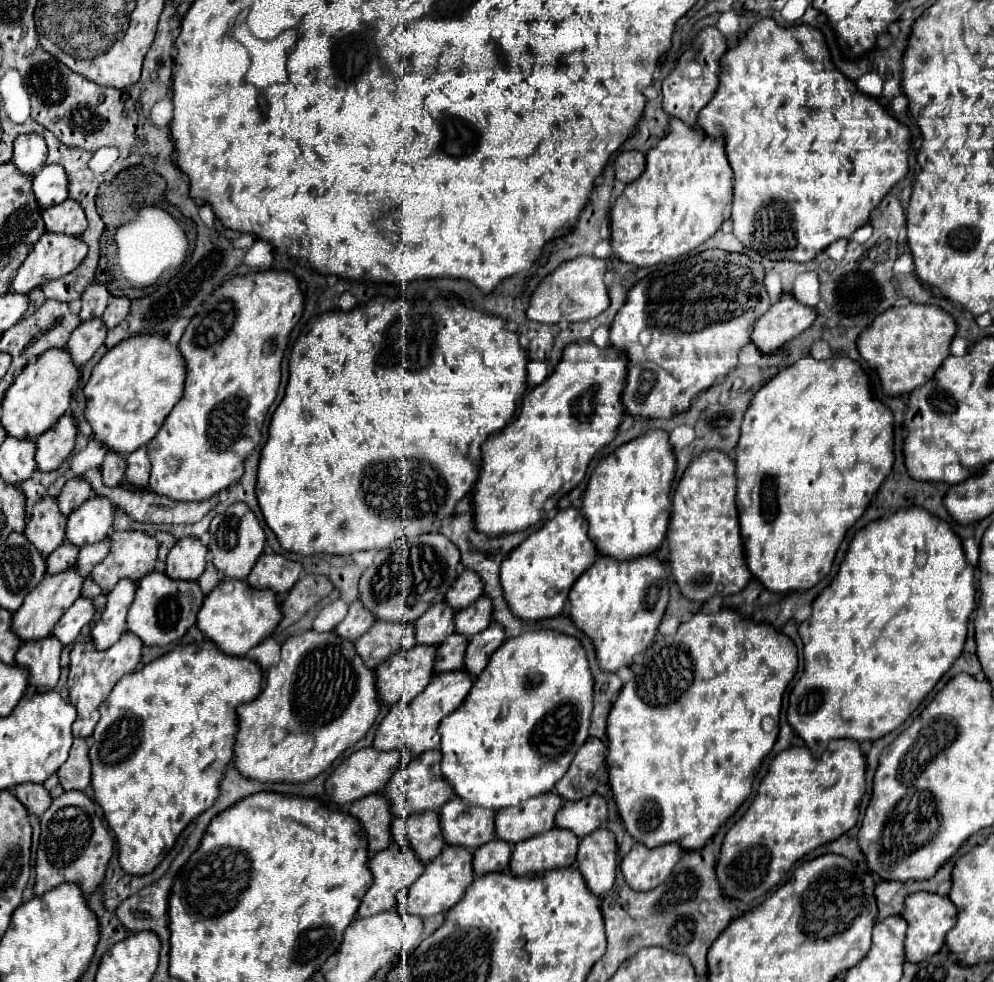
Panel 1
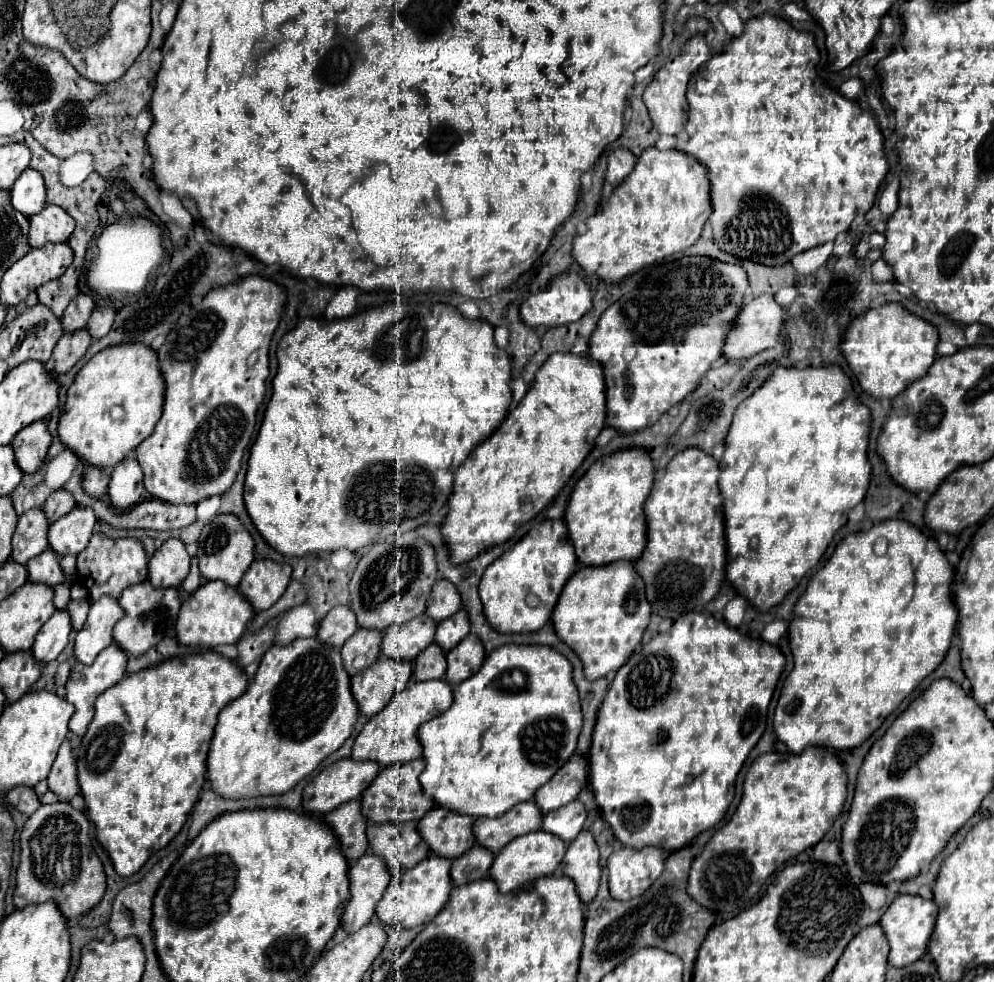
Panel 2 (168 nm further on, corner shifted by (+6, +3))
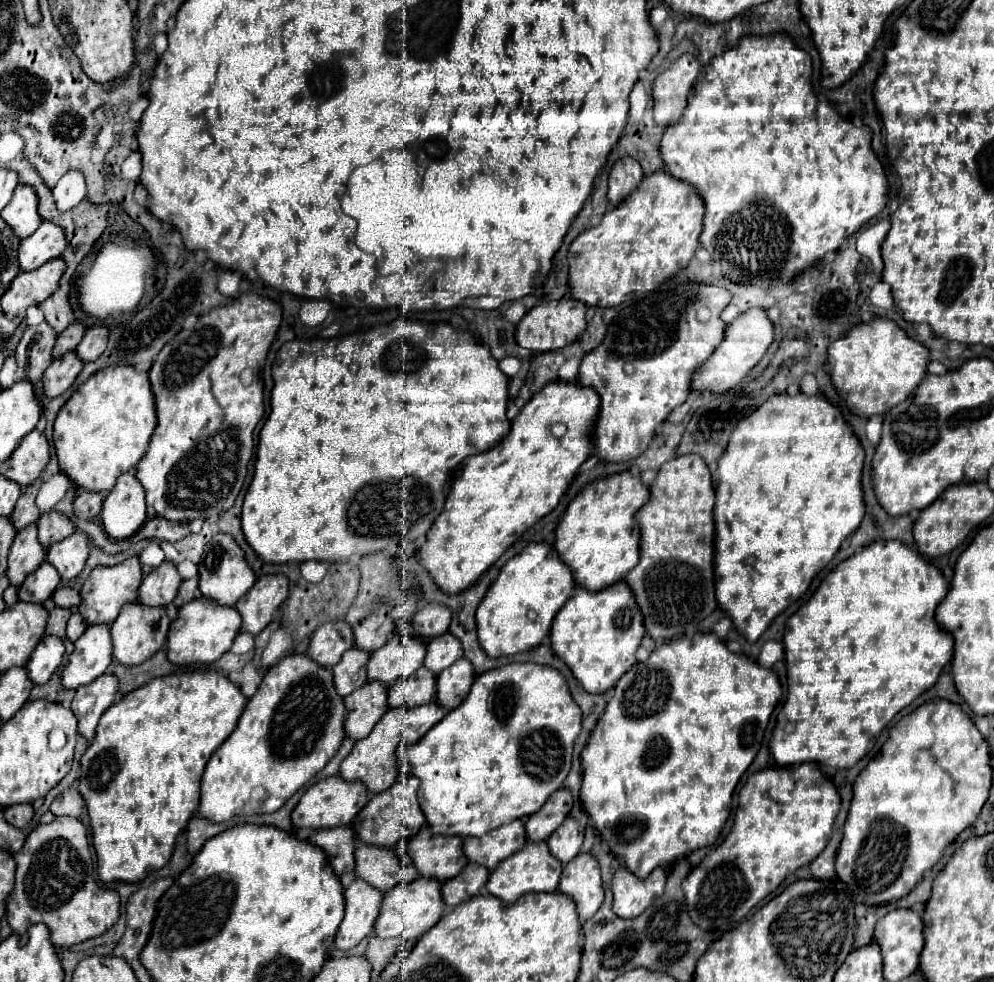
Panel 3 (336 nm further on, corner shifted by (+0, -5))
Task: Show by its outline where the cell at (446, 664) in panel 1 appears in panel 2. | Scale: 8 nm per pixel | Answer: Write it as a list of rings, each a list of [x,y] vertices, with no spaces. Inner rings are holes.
[[[432,643],[414,661],[412,677],[414,681],[430,681],[430,679],[442,679],[444,673],[446,673],[446,655],[440,647],[436,647],[436,643]]]

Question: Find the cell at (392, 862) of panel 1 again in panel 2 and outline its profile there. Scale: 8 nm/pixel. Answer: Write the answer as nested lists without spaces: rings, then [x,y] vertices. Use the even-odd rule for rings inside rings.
[[[372,853],[362,855],[356,863],[350,865],[350,901],[342,913],[342,929],[346,933],[354,933],[370,923],[374,907],[390,883],[392,875],[388,871],[390,869],[386,863]]]

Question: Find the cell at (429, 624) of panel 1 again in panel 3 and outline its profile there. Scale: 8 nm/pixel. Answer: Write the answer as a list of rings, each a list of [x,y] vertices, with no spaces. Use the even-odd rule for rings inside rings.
[[[394,633],[394,637],[380,649],[370,653],[368,679],[392,685],[396,679],[412,675],[424,665],[426,641],[420,637],[404,637]]]

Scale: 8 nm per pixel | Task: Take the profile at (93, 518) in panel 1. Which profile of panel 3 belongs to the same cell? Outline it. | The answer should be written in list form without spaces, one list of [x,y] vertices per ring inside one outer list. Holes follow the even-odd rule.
[[[76,529],[66,539],[48,547],[46,561],[52,563],[60,573],[62,581],[68,583],[80,575],[88,555],[90,555],[90,537],[84,531]]]

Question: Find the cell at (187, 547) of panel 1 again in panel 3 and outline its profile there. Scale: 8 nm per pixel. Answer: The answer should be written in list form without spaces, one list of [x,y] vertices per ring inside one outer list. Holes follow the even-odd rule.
[[[164,561],[160,567],[156,567],[154,571],[150,571],[144,577],[144,581],[138,589],[140,603],[156,605],[156,607],[168,605],[178,595],[180,585],[182,585],[182,577],[180,577],[176,565],[172,565],[170,561]]]

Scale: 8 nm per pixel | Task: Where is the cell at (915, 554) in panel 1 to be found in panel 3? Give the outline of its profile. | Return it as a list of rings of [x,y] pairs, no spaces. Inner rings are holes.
[[[874,541],[866,545],[860,553],[848,557],[840,565],[836,565],[818,585],[816,593],[788,619],[786,631],[784,631],[784,653],[786,653],[786,665],[788,665],[788,697],[786,703],[778,715],[778,723],[772,735],[770,751],[778,765],[794,765],[794,763],[820,763],[836,769],[848,769],[856,765],[876,743],[880,731],[896,717],[898,711],[902,711],[906,705],[910,705],[918,695],[928,691],[942,669],[952,661],[954,653],[954,637],[948,635],[946,629],[942,629],[934,617],[934,611],[938,603],[948,593],[948,581],[940,573],[938,567],[924,561],[924,557],[910,547],[902,545],[900,541]]]

